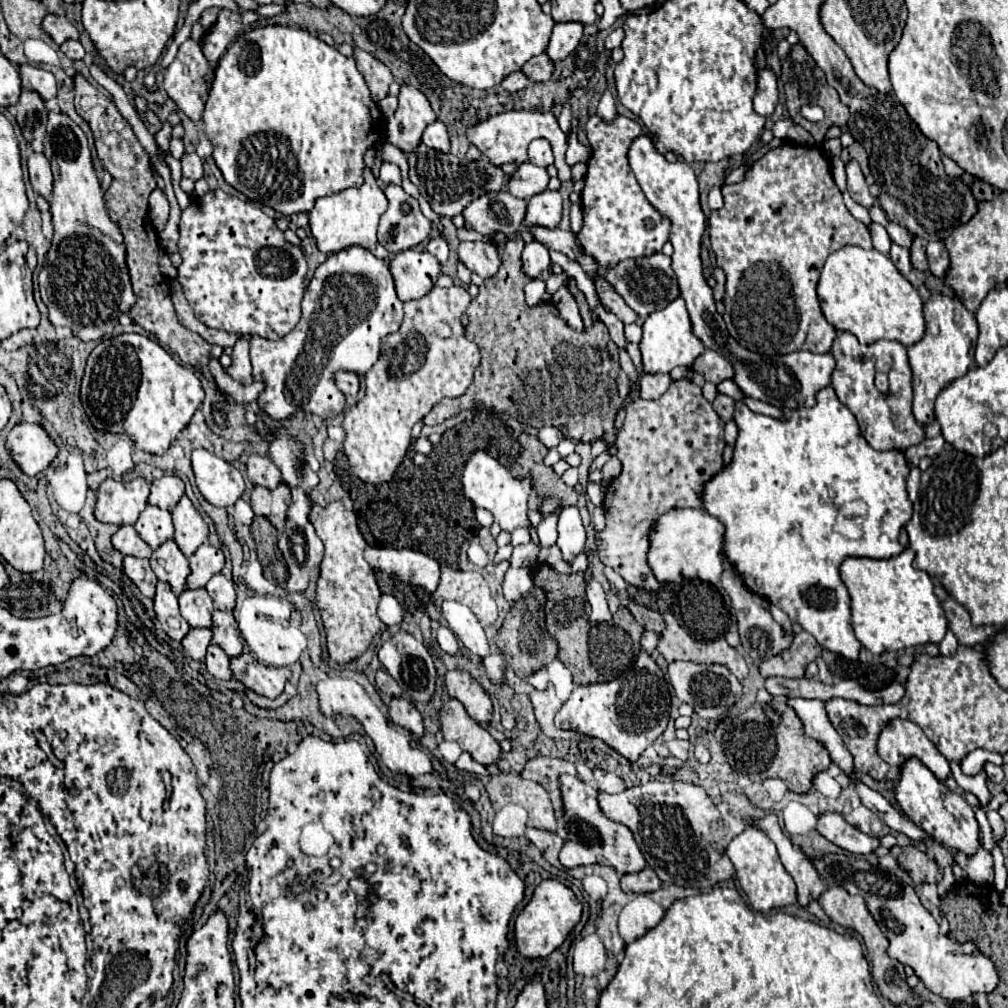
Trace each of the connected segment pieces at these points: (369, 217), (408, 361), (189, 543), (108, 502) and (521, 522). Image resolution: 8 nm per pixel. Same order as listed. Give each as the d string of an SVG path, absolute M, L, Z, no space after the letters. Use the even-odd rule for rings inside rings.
M372 173L364 175L362 187L346 189L346 191L340 191L338 195L328 195L328 197L318 199L318 203L310 211L310 231L316 239L316 247L326 255L338 253L352 245L360 245L368 251L374 251L378 243L376 241L378 219L386 211L386 205L388 205L386 195L376 185L376 179Z
M452 285L446 289L436 287L422 299L404 305L404 323L400 331L388 337L378 363L364 375L366 397L344 413L344 453L350 473L358 479L374 485L390 479L411 444L412 427L440 399L464 395L480 357L476 343L464 337L461 318L468 303L468 291ZM438 323L448 323L450 337L440 337L436 333Z
M184 495L178 505L172 509L174 521L174 541L178 549L190 557L206 539L208 539L208 525L194 509L190 499Z
M142 477L128 483L106 479L96 491L98 499L94 517L102 523L114 523L118 527L134 525L146 507L148 493L150 483Z
M486 445L484 449L476 449L470 459L464 465L462 471L462 495L472 501L474 507L486 509L492 513L494 521L502 527L502 531L514 531L518 527L526 527L528 521L528 497L532 491L532 481L530 477L524 479L516 479L512 475L512 469L502 465L498 459L494 459L488 453L490 445Z

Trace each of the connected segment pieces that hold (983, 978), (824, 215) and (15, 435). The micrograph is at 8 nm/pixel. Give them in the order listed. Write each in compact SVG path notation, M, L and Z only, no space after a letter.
M822 853L820 857L810 857L810 863L818 871L820 879L828 887L834 883L844 887L850 895L862 895L864 903L888 937L888 955L898 959L902 965L910 965L922 983L936 995L964 1001L972 993L990 993L998 985L998 973L988 957L984 957L974 943L956 943L948 935L938 933L938 923L922 907L912 885L902 883L896 875L872 867L866 859L850 857L846 853Z
M782 145L772 149L748 169L742 183L724 185L722 195L724 207L712 211L708 233L712 251L716 253L716 263L726 273L724 321L728 333L742 343L742 347L760 355L782 355L792 351L828 353L836 329L826 321L816 297L816 285L824 261L844 245L872 249L872 239L868 227L854 219L846 209L824 151L808 145Z
M18 423L6 439L6 449L10 451L14 463L28 477L44 471L58 453L56 443L48 433L34 423Z

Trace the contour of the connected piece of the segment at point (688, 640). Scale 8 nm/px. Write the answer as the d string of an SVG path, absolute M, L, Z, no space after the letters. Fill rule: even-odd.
M672 613L664 615L666 629L662 633L662 639L656 647L656 651L670 663L670 661L692 661L692 663L720 663L726 665L740 681L748 675L748 667L744 657L732 649L726 639L716 639L716 641L696 641L690 637L678 621L672 617Z

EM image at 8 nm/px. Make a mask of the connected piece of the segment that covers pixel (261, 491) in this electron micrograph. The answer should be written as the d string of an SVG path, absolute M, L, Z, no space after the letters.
M280 483L276 489L256 485L250 495L250 505L256 515L266 517L278 531L282 531L288 507L292 505L292 491L284 483Z

